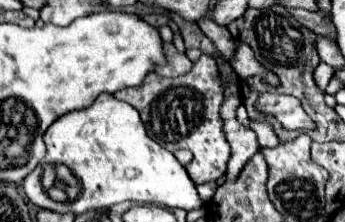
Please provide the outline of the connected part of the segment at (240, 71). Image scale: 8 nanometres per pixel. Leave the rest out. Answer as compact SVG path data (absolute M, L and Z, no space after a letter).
M238 44L236 48L236 56L232 58L232 68L236 70L238 78L252 78L252 76L262 76L272 86L280 84L278 77L272 72L267 71L263 66L260 66L254 58L254 52L250 50L250 46Z

